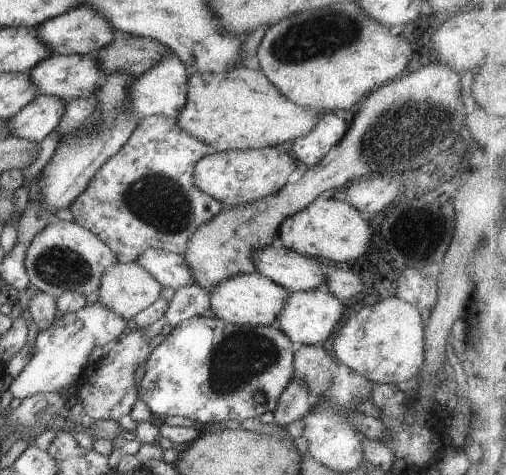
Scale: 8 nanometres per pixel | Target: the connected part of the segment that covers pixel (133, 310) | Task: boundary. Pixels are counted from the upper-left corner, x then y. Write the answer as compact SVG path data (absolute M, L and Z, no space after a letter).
M117 262L103 272L97 302L131 321L143 308L161 297L163 288L159 280L139 263Z

